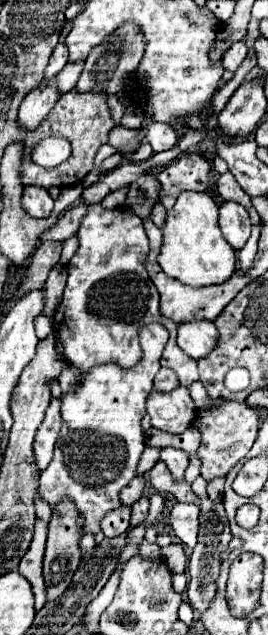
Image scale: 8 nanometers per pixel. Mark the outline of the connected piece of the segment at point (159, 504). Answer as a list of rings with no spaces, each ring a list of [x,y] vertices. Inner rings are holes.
[[[153,493],[149,497],[149,503],[151,503],[151,509],[149,509],[149,515],[147,515],[145,521],[149,521],[149,527],[151,527],[157,521],[157,517],[163,513],[163,509],[165,509],[165,497],[161,493]]]

